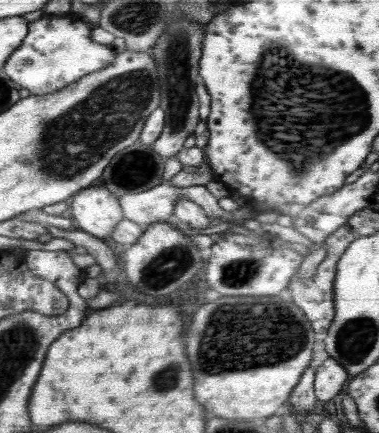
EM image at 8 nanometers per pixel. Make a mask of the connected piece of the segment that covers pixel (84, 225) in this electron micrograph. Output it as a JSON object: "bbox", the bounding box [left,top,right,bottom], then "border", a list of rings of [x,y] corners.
{"bbox":[69,187,124,242],"border":[[[85,187],[69,202],[75,227],[106,242],[115,225],[124,219],[118,197],[107,189]]]}

